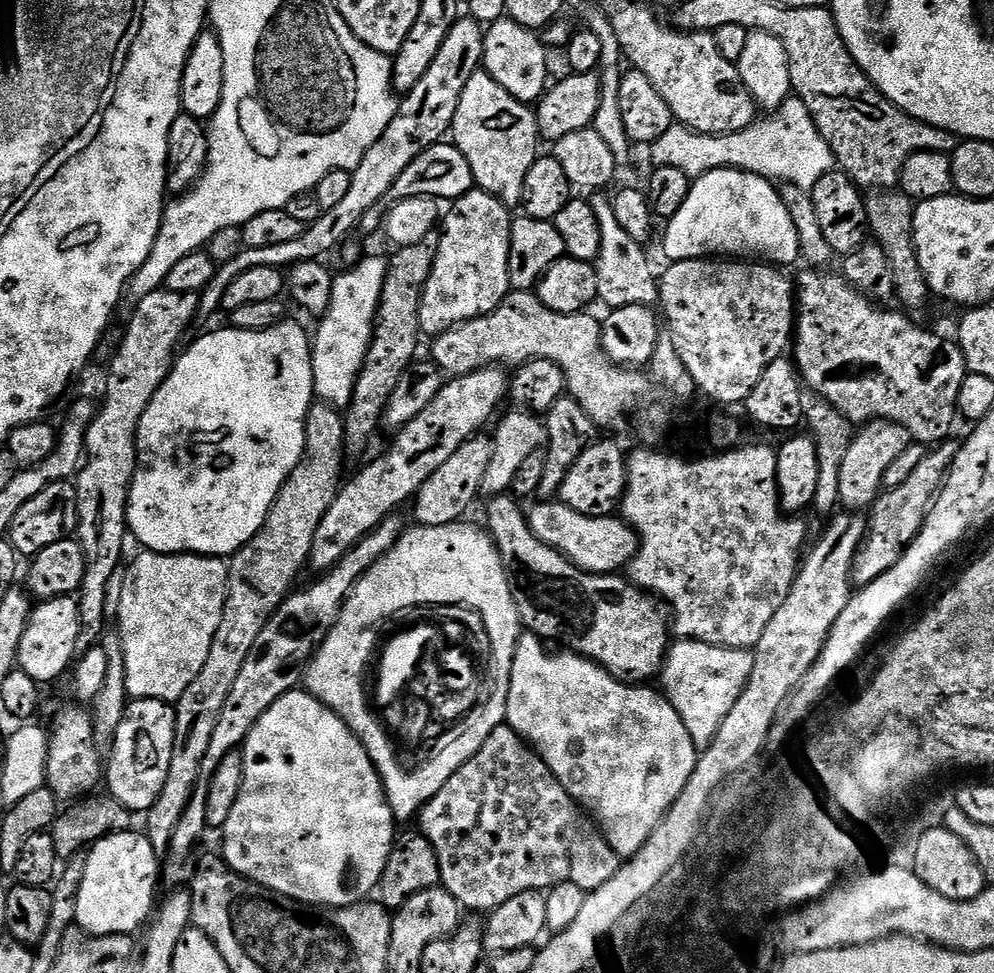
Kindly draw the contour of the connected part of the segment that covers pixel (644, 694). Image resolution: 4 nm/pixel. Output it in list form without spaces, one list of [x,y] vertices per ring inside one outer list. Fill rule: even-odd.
[[[521,635],[510,674],[506,723],[550,766],[562,786],[598,825],[606,842],[621,858],[629,858],[647,842],[696,765],[698,750],[668,697],[652,686],[629,686],[615,680],[593,660],[575,654],[551,656],[545,641]]]

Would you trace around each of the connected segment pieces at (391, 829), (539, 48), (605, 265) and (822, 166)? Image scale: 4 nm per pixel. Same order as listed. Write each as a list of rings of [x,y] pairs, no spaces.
[[[306,690],[288,692],[258,718],[242,751],[242,790],[222,829],[224,861],[246,879],[300,904],[345,908],[371,897],[368,895],[377,891],[382,870],[386,870],[386,858],[398,835],[398,821],[392,817],[384,784],[370,754],[350,726]]]
[[[511,18],[487,25],[484,33],[483,71],[488,72],[490,78],[494,78],[494,82],[506,90],[506,94],[518,98],[518,102],[532,106],[544,95],[550,84],[548,55],[550,49],[537,29],[522,26]]]
[[[604,194],[593,195],[590,203],[594,214],[598,217],[598,230],[602,230],[602,250],[594,262],[598,274],[598,300],[599,303],[608,304],[609,309],[622,306],[656,306],[660,303],[660,286],[657,273],[652,273],[648,265],[648,256],[645,245],[640,244],[618,223],[618,217],[614,214],[614,206],[611,199]]]
[[[795,94],[789,95],[788,99],[782,102],[782,106],[776,109],[775,113],[769,115],[768,120],[757,119],[749,128],[743,132],[731,132],[725,136],[707,136],[701,132],[695,132],[692,128],[674,126],[662,134],[651,144],[652,164],[665,168],[674,166],[682,170],[689,178],[705,176],[719,168],[742,168],[745,172],[752,172],[756,176],[762,176],[773,182],[783,182],[793,188],[811,190],[827,172],[837,167],[836,155],[830,150],[826,138],[818,134],[818,126],[814,126],[814,118],[810,118],[810,110],[806,110],[806,102],[802,102]]]

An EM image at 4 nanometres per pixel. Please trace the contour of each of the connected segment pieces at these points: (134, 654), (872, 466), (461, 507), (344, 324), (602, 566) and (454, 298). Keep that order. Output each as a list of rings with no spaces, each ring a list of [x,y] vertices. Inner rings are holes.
[[[140,550],[140,553],[133,558],[132,565],[128,569],[126,568],[123,569],[122,579],[119,581],[120,599],[115,601],[114,604],[114,616],[116,612],[117,618],[120,619],[118,631],[121,636],[122,650],[125,652],[125,690],[129,697],[137,700],[178,701],[182,698],[182,694],[186,694],[186,686],[190,686],[190,682],[194,682],[194,678],[198,678],[199,672],[202,671],[202,666],[206,664],[206,657],[210,654],[210,646],[214,642],[214,634],[218,634],[218,622],[222,622],[222,610],[226,606],[226,594],[228,593],[228,564],[223,559],[215,556]]]
[[[869,420],[853,435],[850,450],[842,462],[842,474],[838,485],[840,504],[848,510],[868,510],[875,504],[884,488],[884,475],[890,462],[913,443],[912,435],[905,428],[889,420]],[[864,508],[864,509],[860,509]]]
[[[477,434],[462,442],[462,446],[458,446],[458,450],[454,450],[454,454],[450,454],[450,458],[446,458],[438,470],[434,470],[434,474],[430,474],[430,478],[426,478],[426,482],[422,482],[416,492],[415,523],[420,526],[446,526],[467,517],[464,515],[467,514],[468,507],[475,502],[476,496],[481,495],[482,478],[486,478],[491,457],[492,441],[487,435]]]
[[[368,255],[358,263],[345,267],[345,272],[333,279],[330,306],[319,317],[316,336],[314,332],[311,337],[313,393],[337,410],[347,409],[352,401],[352,391],[372,341],[372,327],[376,325],[376,311],[382,298],[387,269],[388,260],[385,257]]]
[[[559,502],[540,503],[544,504],[536,504],[532,509],[530,507],[527,509],[530,530],[542,542],[546,542],[546,546],[550,546],[555,552],[560,552],[568,561],[577,564],[582,570],[616,574],[636,555],[638,537],[623,519],[615,515],[578,514],[578,510],[570,510],[570,506]]]
[[[473,190],[462,194],[459,198],[451,201],[449,210],[447,209],[446,215],[442,220],[442,229],[444,233],[441,234],[440,240],[436,244],[436,257],[434,258],[434,270],[430,270],[430,278],[426,282],[424,287],[424,297],[420,303],[420,330],[425,337],[435,338],[441,336],[447,328],[453,328],[456,324],[461,324],[467,320],[473,320],[479,316],[485,316],[498,307],[505,298],[508,297],[508,259],[510,258],[510,230],[512,229],[512,222],[514,219],[513,213],[502,202],[498,202],[498,198],[494,198],[489,192],[482,192],[479,190]]]

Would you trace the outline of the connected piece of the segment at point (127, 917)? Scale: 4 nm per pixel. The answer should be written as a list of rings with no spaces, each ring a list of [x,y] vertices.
[[[143,831],[111,832],[108,836],[102,837],[86,852],[86,874],[82,874],[82,886],[78,890],[75,923],[91,936],[136,934],[140,927],[141,931],[149,923],[153,915],[154,905],[158,900],[156,876],[158,880],[161,872],[162,864],[158,859],[158,853]]]

